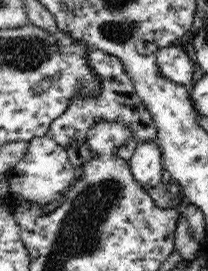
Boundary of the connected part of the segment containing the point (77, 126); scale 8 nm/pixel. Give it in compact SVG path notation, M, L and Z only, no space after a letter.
M98 49L87 53L87 61L90 61L91 68L99 74L99 81L102 81L103 88L99 91L99 96L84 96L83 99L72 100L67 111L50 124L46 133L67 150L76 173L79 172L81 163L89 160L92 156L92 150L87 143L87 133L91 125L98 120L108 120L108 123L124 124L124 127L132 128L131 140L121 145L117 150L118 156L125 160L129 160L136 152L138 142L154 141L156 139L156 126L152 114L137 94L131 78L127 75L126 66L120 61L120 58Z

